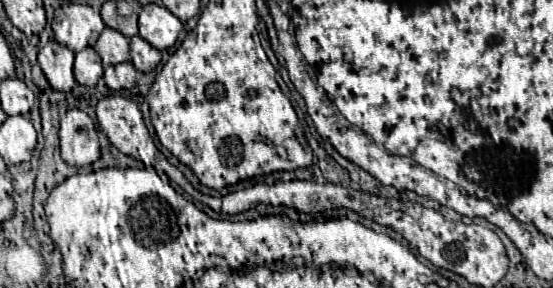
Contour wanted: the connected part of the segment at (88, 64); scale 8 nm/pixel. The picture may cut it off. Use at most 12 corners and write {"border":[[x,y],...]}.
{"border":[[87,47],[75,53],[75,79],[93,87],[103,77],[101,57]]}

